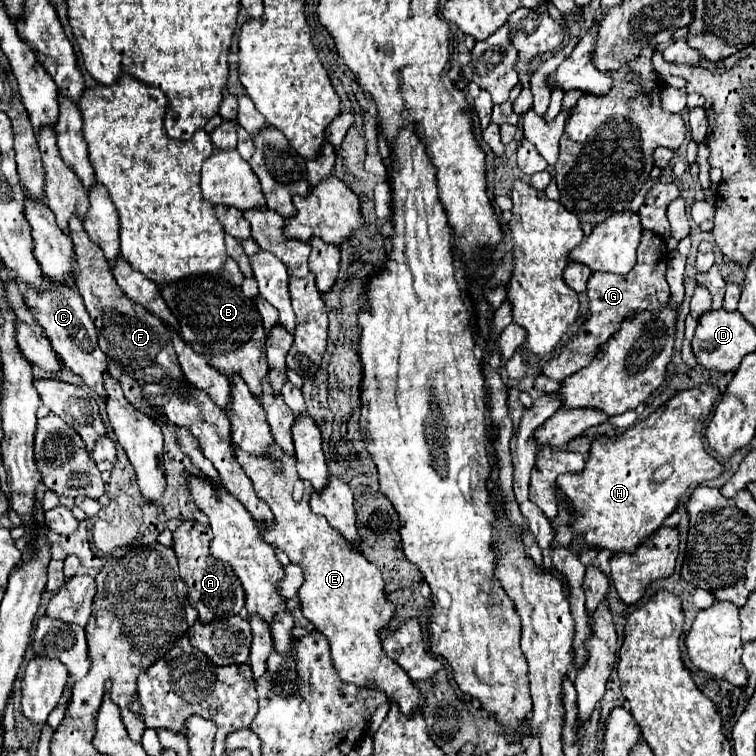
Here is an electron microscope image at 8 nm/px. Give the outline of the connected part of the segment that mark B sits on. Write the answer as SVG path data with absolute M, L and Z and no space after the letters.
M200 273L194 277L186 277L182 281L170 283L166 287L160 289L168 309L174 313L174 317L178 319L180 325L180 335L182 339L198 353L202 353L206 357L206 361L216 367L218 371L222 371L224 375L234 375L238 373L246 385L250 387L254 397L260 397L262 393L262 377L268 375L268 365L266 365L266 355L264 355L264 341L266 341L266 331L262 327L262 319L260 313L254 305L252 299L244 297L242 289L236 285L230 285L230 281L226 281L220 273Z

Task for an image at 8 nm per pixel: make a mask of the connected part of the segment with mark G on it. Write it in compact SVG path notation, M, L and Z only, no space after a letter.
M642 231L642 239L638 247L638 261L626 275L614 275L614 273L592 273L590 275L588 289L586 289L590 303L588 303L584 325L570 339L566 359L550 359L546 363L538 363L540 371L554 381L564 381L566 377L574 375L576 371L580 371L594 359L594 353L600 349L600 345L606 343L620 329L620 323L626 317L638 311L650 311L650 313L662 311L670 295L668 283L666 283L666 267L668 267L666 241L654 231Z

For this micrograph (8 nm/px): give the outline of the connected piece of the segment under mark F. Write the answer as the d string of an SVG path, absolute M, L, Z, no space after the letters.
M80 217L70 219L68 229L70 229L68 235L74 243L74 253L76 253L74 257L76 287L84 299L90 319L94 321L98 329L98 345L106 353L110 365L118 367L124 375L130 375L136 381L144 381L144 383L156 383L162 377L174 377L182 381L184 375L178 365L176 353L172 349L170 331L166 329L166 325L158 317L154 317L150 311L146 311L142 305L130 301L122 293L122 289L118 287L108 267L108 261L102 249L98 249L98 245L90 241L88 233L82 227Z

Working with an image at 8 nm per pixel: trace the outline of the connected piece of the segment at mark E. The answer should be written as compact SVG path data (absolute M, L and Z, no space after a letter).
M232 445L234 455L250 477L258 497L268 503L274 513L272 525L260 525L266 543L282 549L294 565L304 573L304 583L298 589L302 615L330 641L330 657L342 681L354 685L374 683L390 701L400 705L404 715L424 707L424 697L410 681L406 671L388 659L382 649L382 633L388 631L388 621L394 615L394 605L384 595L384 579L376 565L372 565L360 551L350 549L346 539L310 509L312 485L296 473L296 457L282 453L278 445L270 449L270 457L254 457L242 453Z

